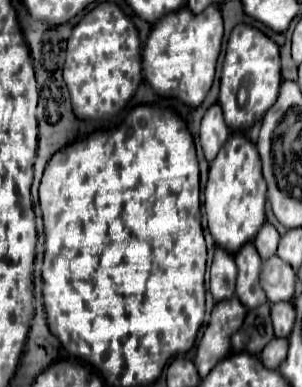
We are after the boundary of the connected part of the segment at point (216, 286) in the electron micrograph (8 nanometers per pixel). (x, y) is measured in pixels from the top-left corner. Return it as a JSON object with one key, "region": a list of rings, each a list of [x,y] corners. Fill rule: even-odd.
{"region":[[[218,247],[214,253],[212,271],[210,271],[210,293],[216,301],[226,301],[234,297],[234,287],[236,287],[234,257],[228,251]]]}

